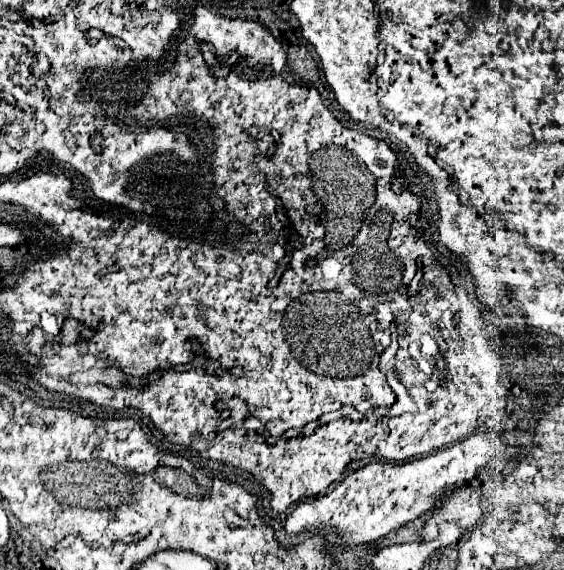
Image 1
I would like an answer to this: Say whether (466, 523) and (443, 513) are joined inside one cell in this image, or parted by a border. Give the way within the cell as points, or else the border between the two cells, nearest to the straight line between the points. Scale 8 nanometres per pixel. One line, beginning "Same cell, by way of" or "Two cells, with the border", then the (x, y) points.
Same cell, by way of (467, 517)

